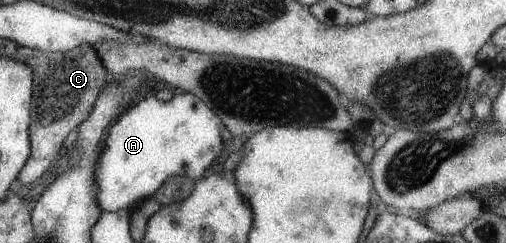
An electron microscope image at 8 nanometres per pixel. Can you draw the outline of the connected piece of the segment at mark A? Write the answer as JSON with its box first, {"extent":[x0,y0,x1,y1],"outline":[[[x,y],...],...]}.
{"extent":[95,91,224,210],"outline":[[[185,91],[183,94],[174,94],[168,101],[160,101],[152,96],[132,104],[107,129],[100,164],[96,166],[95,174],[96,201],[100,210],[130,210],[136,203],[153,197],[156,190],[171,176],[184,176],[196,180],[205,175],[204,170],[208,170],[218,152],[222,152],[220,144],[224,144],[224,132],[220,132],[220,128],[222,124],[218,116],[207,108],[204,102]]]}

